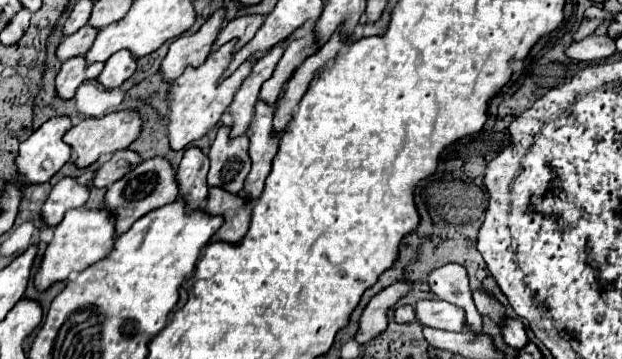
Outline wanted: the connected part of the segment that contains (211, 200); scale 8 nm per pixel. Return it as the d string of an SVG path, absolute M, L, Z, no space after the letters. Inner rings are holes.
M210 188L206 210L210 214L224 214L224 226L214 234L214 240L238 242L246 236L250 218L252 218L252 202L248 202L242 194L226 192L224 188Z

